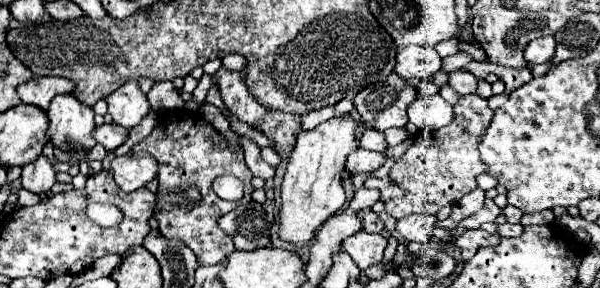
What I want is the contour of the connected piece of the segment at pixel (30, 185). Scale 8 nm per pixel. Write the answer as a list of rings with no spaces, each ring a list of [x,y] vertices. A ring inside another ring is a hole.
[[[38,157],[34,163],[30,163],[22,169],[20,181],[26,191],[32,191],[36,195],[48,195],[50,187],[56,181],[56,171],[52,169],[52,165],[48,163],[46,157]]]

